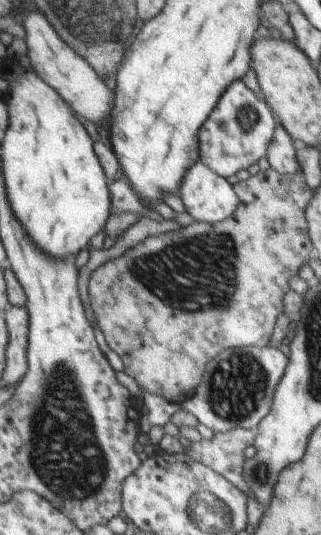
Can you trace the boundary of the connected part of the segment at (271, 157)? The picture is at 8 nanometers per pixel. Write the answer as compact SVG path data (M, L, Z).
M280 123L274 128L274 137L267 146L265 157L269 168L281 175L293 176L300 173L301 168L295 157L294 141Z

